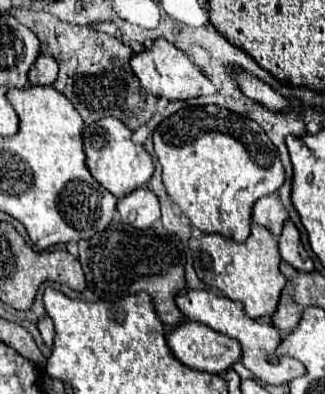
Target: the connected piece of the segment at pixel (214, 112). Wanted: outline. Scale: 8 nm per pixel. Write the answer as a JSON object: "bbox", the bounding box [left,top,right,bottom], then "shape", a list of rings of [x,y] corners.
{"bbox":[154,107,286,243],"shape":[[[186,107],[160,123],[154,131],[154,151],[162,163],[162,179],[170,199],[182,213],[204,233],[220,233],[238,243],[246,241],[252,225],[252,207],[260,197],[278,191],[286,179],[278,151],[268,135],[252,119],[238,115],[226,107]]]}

